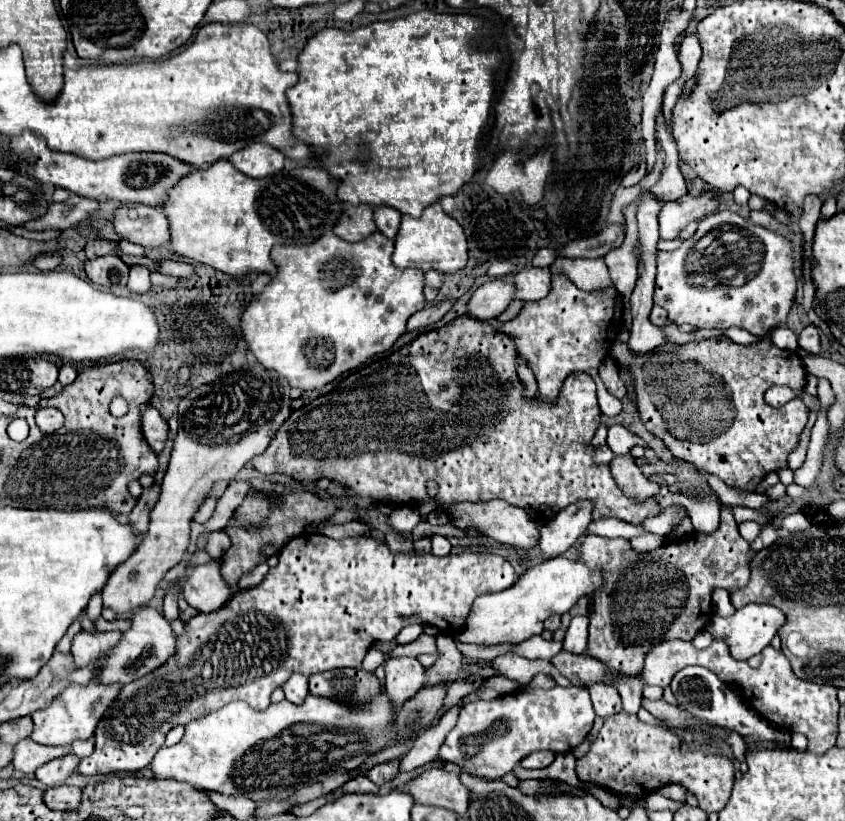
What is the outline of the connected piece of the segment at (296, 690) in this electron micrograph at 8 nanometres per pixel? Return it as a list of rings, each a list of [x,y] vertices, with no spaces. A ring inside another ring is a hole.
[[[292,674],[292,678],[282,686],[286,700],[292,704],[302,704],[308,696],[308,678],[304,674]]]

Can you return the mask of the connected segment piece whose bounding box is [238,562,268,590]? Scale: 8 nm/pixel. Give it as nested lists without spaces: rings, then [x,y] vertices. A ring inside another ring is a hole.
[[[266,562],[258,564],[258,566],[256,566],[256,570],[252,568],[252,570],[250,570],[250,574],[242,574],[242,576],[240,576],[240,582],[238,582],[238,584],[240,584],[240,588],[242,588],[242,590],[254,588],[254,586],[256,586],[264,576],[266,576],[266,572],[268,572],[268,564],[266,564]]]

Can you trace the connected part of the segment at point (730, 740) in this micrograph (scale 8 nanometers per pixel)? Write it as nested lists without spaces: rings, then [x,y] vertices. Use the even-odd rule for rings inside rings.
[[[728,732],[728,736],[726,736],[726,744],[732,748],[734,756],[736,756],[740,762],[744,762],[746,744],[744,744],[744,740],[740,738],[740,734],[736,734],[736,732]]]

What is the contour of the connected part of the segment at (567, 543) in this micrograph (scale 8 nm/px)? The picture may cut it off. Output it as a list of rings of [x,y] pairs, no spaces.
[[[590,500],[576,502],[560,510],[548,524],[538,524],[540,548],[546,560],[560,556],[578,540],[578,536],[586,534],[586,528],[592,522],[592,510],[594,506]]]

